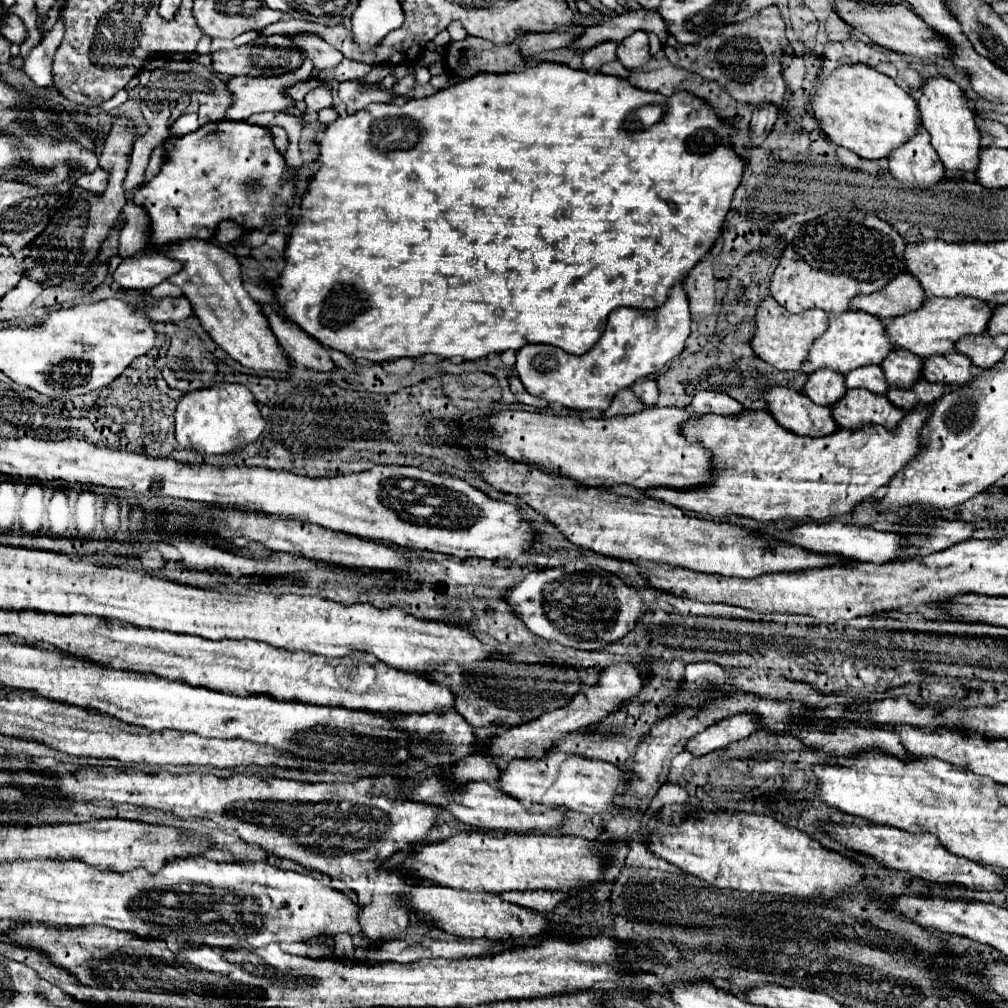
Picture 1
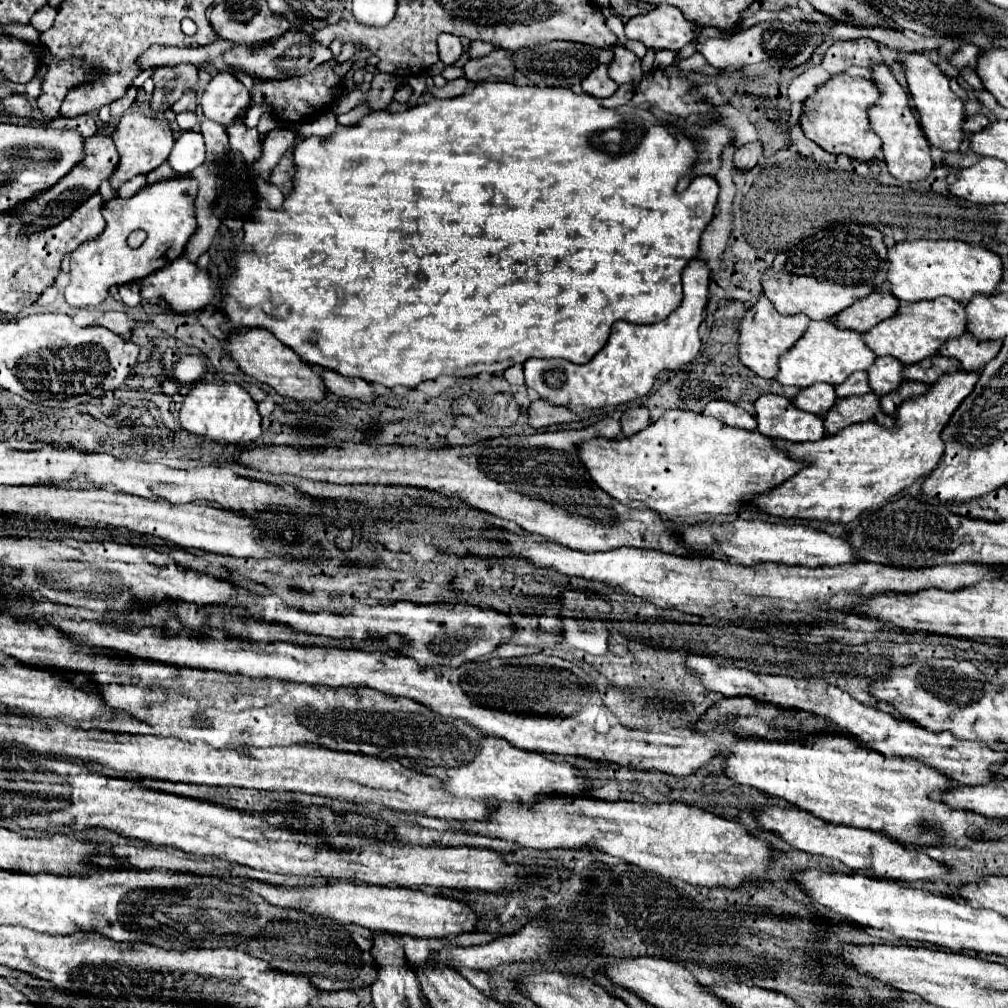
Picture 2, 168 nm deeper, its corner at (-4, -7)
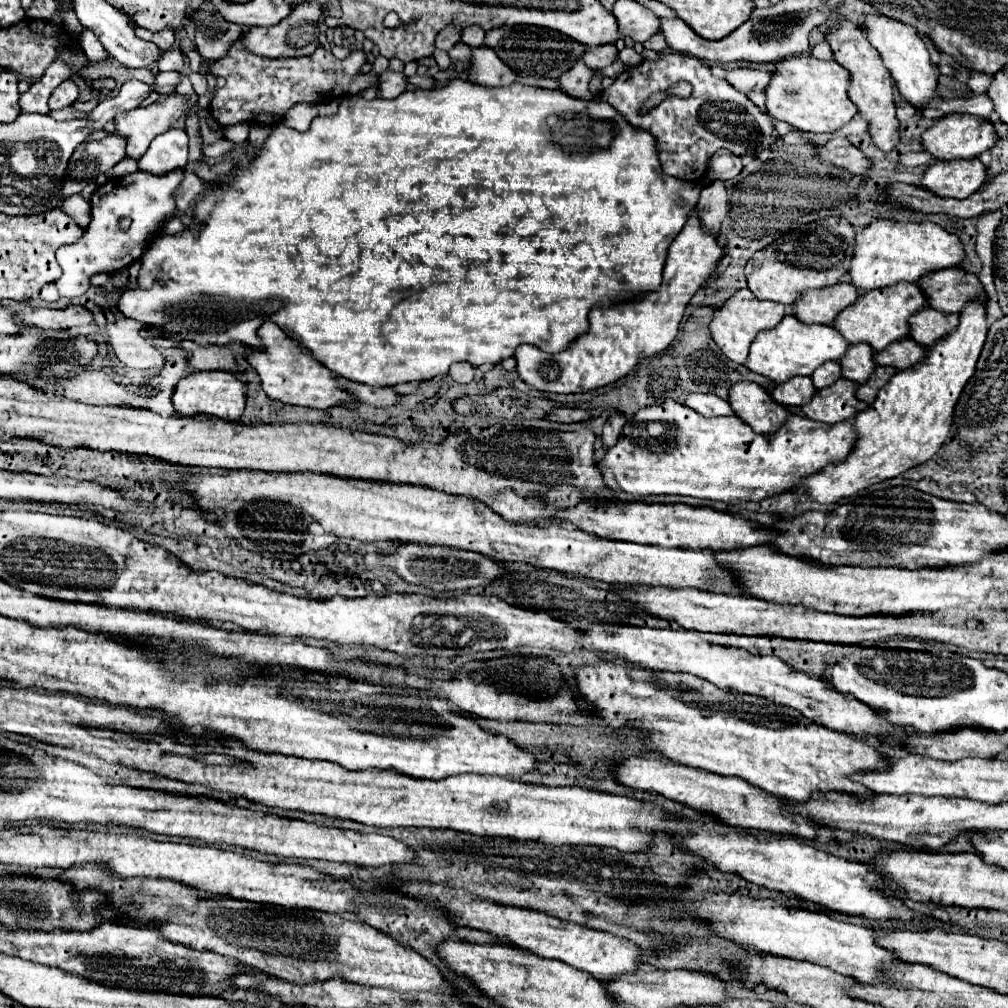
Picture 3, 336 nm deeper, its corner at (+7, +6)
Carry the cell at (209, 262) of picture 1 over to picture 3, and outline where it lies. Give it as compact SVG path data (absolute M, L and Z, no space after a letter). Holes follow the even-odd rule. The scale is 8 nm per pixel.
M265 320L257 328L257 336L263 342L261 350L249 348L249 354L245 360L255 368L255 372L261 376L263 390L269 398L287 402L287 404L297 404L297 406L311 406L311 408L331 408L339 402L349 402L347 390L341 388L337 378L333 376L331 370L327 370L323 364L319 364L307 350L301 348L293 338L289 338L275 322Z

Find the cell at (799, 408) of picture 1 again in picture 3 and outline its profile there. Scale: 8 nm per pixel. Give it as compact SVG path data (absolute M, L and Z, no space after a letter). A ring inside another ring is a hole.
M737 382L729 390L729 404L735 414L747 422L757 434L771 434L779 430L787 416L789 408L775 402L769 392L755 382Z

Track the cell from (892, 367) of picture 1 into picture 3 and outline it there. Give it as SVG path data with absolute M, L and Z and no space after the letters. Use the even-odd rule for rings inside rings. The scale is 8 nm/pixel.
M853 344L847 350L847 356L843 356L841 360L843 376L857 384L865 384L877 368L873 356L875 356L875 350L869 348L867 344Z

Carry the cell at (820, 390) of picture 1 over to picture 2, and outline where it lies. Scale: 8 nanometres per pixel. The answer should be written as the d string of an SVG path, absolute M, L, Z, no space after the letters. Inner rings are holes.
M810 385L810 389L800 389L792 405L796 409L822 417L834 405L834 401L836 401L836 393L832 385Z

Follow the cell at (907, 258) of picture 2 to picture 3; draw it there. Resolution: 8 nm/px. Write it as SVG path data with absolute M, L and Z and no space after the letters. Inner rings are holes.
M877 220L869 224L863 232L857 232L855 238L855 260L851 260L851 282L859 290L887 288L897 282L919 282L925 274L957 268L965 260L963 242L957 234L949 234L935 222L905 224L893 220Z

